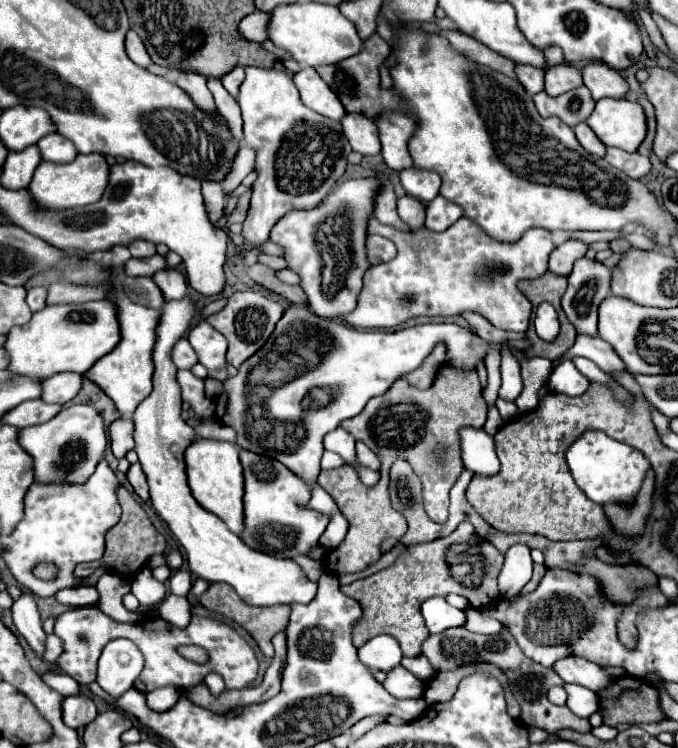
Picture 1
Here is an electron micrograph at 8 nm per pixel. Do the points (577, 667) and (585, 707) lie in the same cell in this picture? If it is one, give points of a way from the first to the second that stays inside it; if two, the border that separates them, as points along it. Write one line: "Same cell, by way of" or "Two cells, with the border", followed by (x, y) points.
Two cells, with the border (566, 683), (578, 684), (579, 686), (583, 686), (583, 688), (589, 688), (589, 690), (593, 690), (593, 692), (598, 693)

